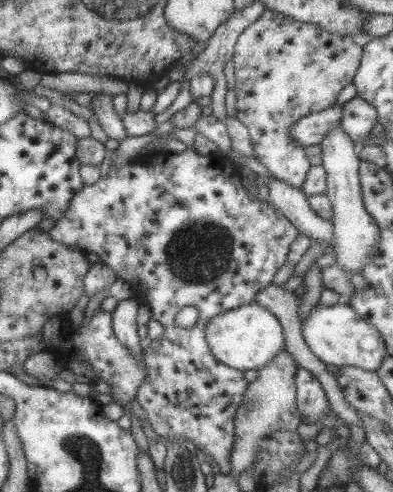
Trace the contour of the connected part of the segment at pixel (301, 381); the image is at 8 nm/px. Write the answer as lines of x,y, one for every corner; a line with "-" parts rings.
298,368
295,376
296,405
302,416
308,417
307,424
320,424
331,428
336,416
329,408
319,381
306,369

